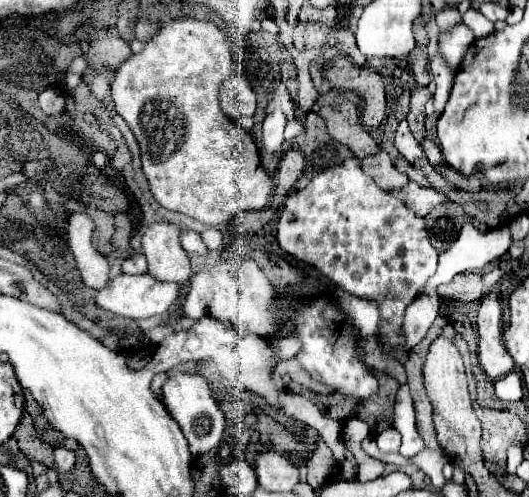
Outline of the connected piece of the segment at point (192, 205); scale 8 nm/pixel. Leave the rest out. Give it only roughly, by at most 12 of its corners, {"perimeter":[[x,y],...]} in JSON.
{"perimeter":[[176,18],[112,82],[154,200],[208,226],[274,192],[224,116],[214,22]]}

